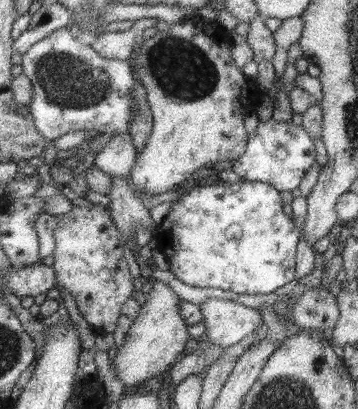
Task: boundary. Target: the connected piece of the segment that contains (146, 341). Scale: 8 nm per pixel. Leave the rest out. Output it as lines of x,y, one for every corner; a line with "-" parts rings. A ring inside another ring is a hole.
151,280
152,291
148,294
147,302
131,329
127,332
123,346
118,347
111,366
115,370
118,380
122,382
126,391
154,376
164,374
170,364
178,361
178,356
184,352
184,344
188,340
188,326
180,310
182,297
163,280

